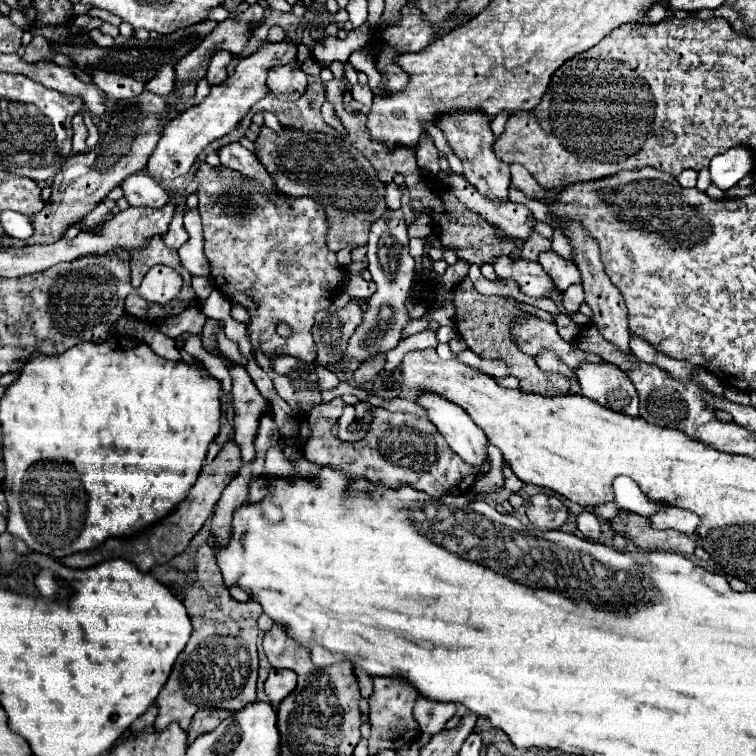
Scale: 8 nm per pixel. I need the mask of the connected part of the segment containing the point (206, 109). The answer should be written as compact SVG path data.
M278 42L278 44L266 44L258 52L250 54L248 58L242 58L236 66L234 74L228 76L222 84L210 84L210 94L196 106L190 106L188 110L180 112L174 120L170 120L164 128L162 140L158 142L156 150L152 152L148 160L148 174L154 180L168 180L176 178L180 174L186 174L200 152L214 140L222 138L230 130L236 128L236 124L246 116L246 112L268 92L266 86L266 70L278 64L288 64L296 58L296 46L292 42Z

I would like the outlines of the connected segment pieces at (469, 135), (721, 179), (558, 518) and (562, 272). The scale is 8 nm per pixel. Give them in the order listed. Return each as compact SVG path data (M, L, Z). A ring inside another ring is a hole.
M474 108L474 110L456 110L456 112L444 112L438 114L434 124L442 130L444 138L448 140L448 146L452 152L460 158L464 166L466 180L476 186L482 194L492 196L494 200L508 200L508 188L510 188L510 166L502 164L494 156L494 134L492 134L492 120L486 116L486 112Z
M734 146L726 150L726 154L714 156L714 160L710 162L712 182L722 190L728 190L734 184L738 184L738 180L744 178L752 168L754 168L754 154L748 146L744 148Z
M540 492L528 498L526 516L540 530L558 530L568 518L568 508L554 494Z
M554 250L542 252L538 256L538 262L542 264L542 268L548 272L548 276L554 280L554 284L558 284L558 288L566 290L570 284L580 282L580 272L576 268L574 262L564 260L560 254L556 254Z

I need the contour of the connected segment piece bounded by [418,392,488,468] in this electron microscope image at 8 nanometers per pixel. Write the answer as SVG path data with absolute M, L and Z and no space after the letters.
M418 396L418 404L428 410L430 422L442 432L448 446L470 466L480 468L488 462L488 438L480 426L460 408L440 396Z

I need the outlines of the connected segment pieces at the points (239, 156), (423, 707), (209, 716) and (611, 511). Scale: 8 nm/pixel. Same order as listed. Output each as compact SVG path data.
M232 142L232 144L222 146L218 150L218 156L226 168L238 170L254 180L262 180L262 184L266 184L268 190L274 188L274 184L270 184L270 176L266 176L266 170L258 162L258 158L248 148L244 148L240 142Z
M418 698L414 704L414 718L420 724L420 732L434 734L442 732L446 722L456 714L454 704L434 704L426 698Z
M202 710L202 712L196 712L194 720L190 724L190 730L188 730L188 744L192 744L200 734L212 732L230 714L232 712L226 712L226 710Z
M606 502L606 504L600 504L600 506L592 506L592 512L604 520L610 520L618 514L618 506L614 502Z

